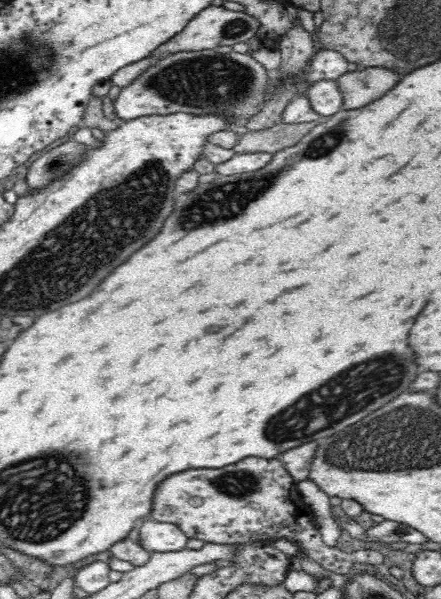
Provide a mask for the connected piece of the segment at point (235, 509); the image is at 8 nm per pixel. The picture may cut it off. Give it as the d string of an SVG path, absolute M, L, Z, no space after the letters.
M280 457L252 458L226 468L198 472L188 470L170 476L164 482L160 502L154 506L149 518L177 524L188 538L198 538L204 543L232 545L241 541L271 542L286 538L334 574L348 574L354 563L370 564L379 569L386 565L384 556L376 550L366 548L344 552L324 544L315 524L314 512L302 500L297 482Z

